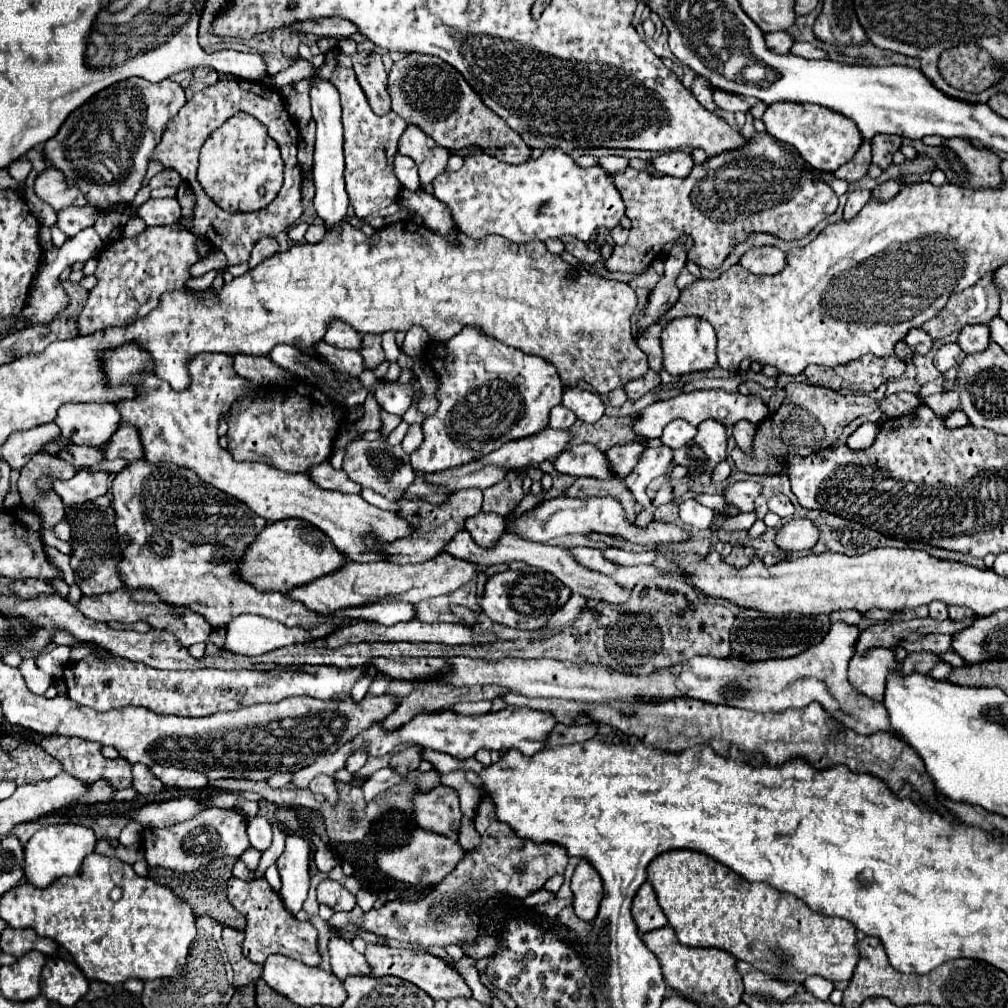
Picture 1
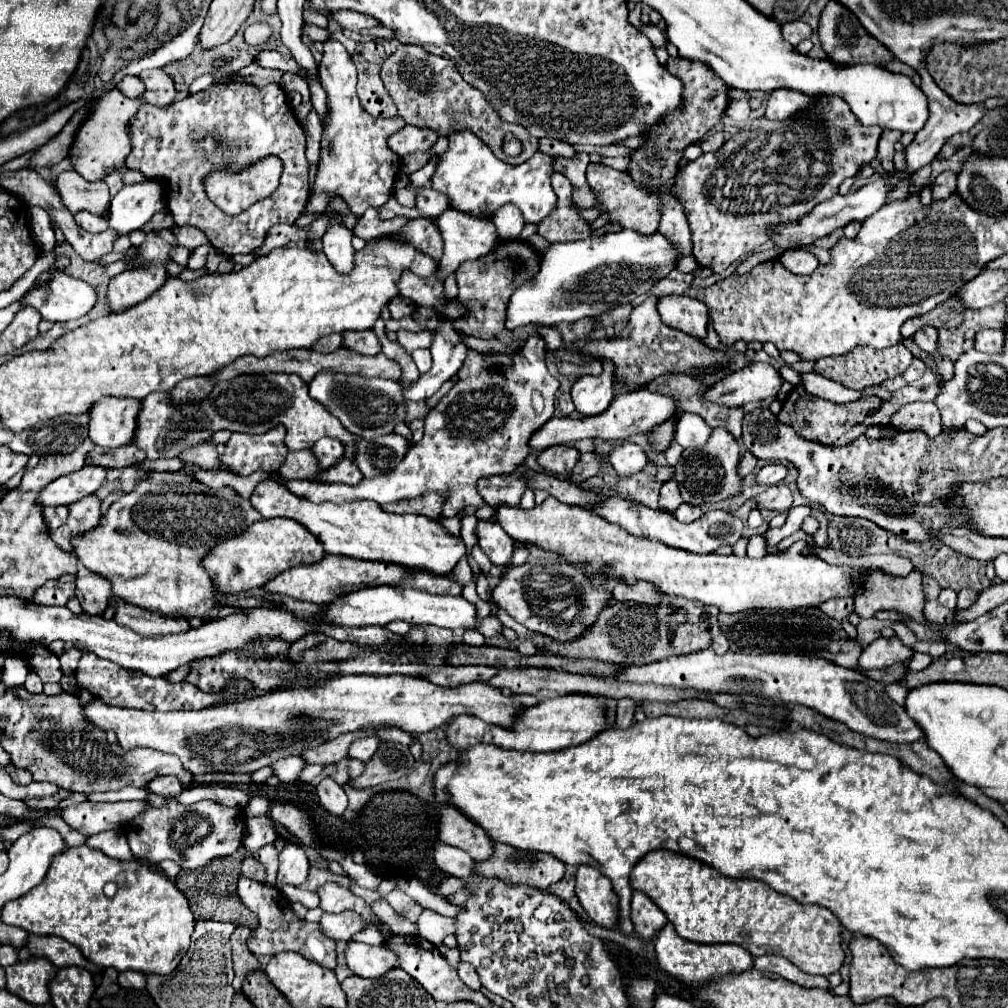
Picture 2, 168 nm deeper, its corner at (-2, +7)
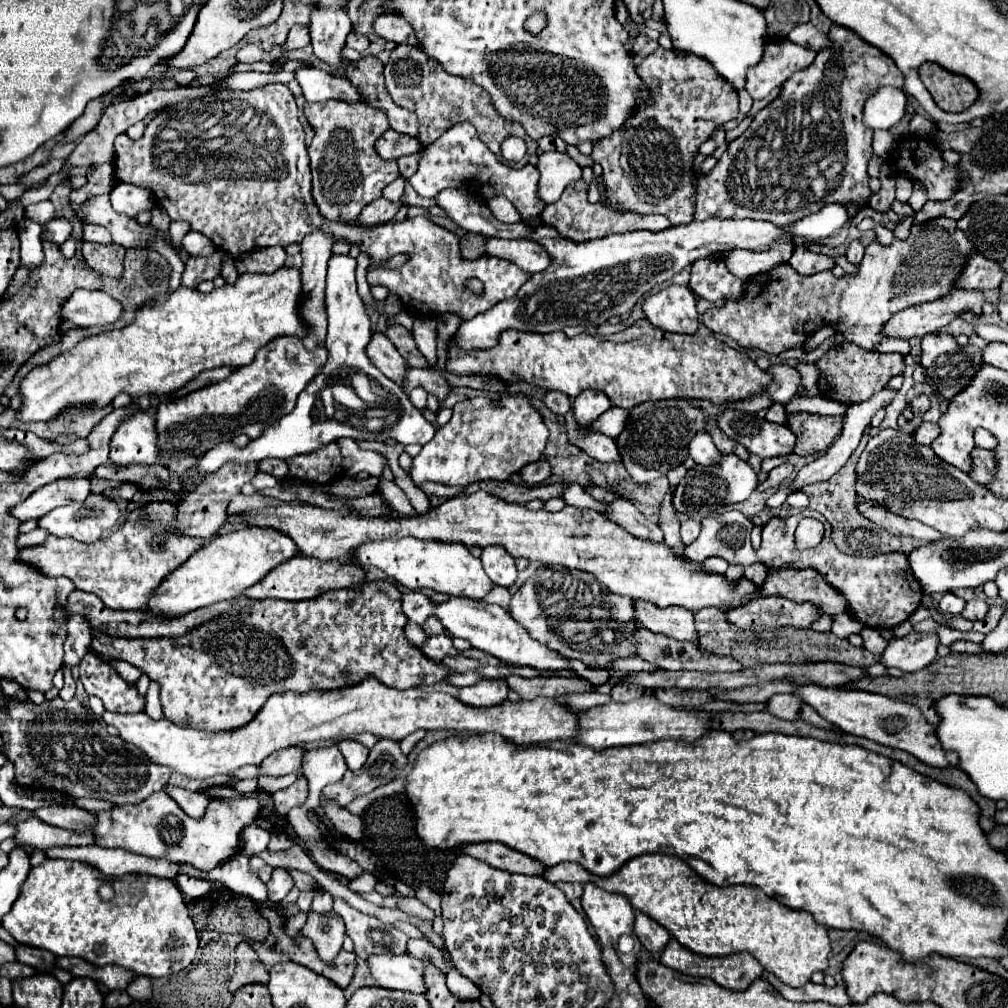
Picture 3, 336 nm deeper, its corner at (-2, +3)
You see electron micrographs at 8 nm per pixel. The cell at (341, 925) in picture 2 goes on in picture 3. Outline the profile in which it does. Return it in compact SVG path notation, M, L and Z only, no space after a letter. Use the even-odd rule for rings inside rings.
M310 912L308 922L302 928L302 934L314 942L320 958L324 962L330 962L342 950L346 926L340 916Z

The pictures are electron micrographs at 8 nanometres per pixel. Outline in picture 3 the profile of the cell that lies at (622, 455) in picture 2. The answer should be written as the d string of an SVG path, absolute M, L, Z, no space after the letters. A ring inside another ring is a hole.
M572 410L566 414L566 420L568 420L568 438L572 444L582 448L590 458L594 458L598 462L608 462L608 464L620 462L620 450L616 446L616 440L612 440L604 434L598 434L598 432L584 434L572 418Z

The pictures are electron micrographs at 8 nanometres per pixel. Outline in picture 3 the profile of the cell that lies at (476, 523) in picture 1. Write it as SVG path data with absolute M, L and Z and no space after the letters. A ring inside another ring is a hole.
M488 546L482 550L480 556L486 574L490 576L490 580L498 586L510 586L516 582L516 566L514 566L514 558L502 550L502 546Z

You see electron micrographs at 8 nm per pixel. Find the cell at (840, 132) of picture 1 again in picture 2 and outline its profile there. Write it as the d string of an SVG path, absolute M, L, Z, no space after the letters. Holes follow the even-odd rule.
M780 88L780 90L774 90L768 98L768 106L766 106L766 118L768 120L776 120L776 122L782 122L790 116L794 116L798 110L804 110L812 104L814 100L810 96L804 96L796 90L786 90L786 88Z

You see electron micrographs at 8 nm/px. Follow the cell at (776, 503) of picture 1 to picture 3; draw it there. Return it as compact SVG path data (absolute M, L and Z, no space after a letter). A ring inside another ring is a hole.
M792 492L792 494L788 494L788 498L786 498L786 502L784 502L786 506L792 506L792 508L806 508L808 506L808 498L806 498L806 494L804 492Z

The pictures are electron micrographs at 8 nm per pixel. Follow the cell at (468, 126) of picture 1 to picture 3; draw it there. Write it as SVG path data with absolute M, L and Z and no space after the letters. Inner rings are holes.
M398 44L390 54L390 60L384 68L384 76L386 76L386 90L392 96L394 104L402 106L402 108L406 108L406 110L410 110L418 116L418 122L420 122L418 138L424 146L438 140L454 124L470 122L476 128L480 140L484 140L486 146L498 158L502 158L500 144L502 144L504 138L508 138L508 136L522 138L528 144L528 152L516 164L518 168L526 166L528 158L538 152L538 144L524 132L524 128L518 122L510 122L510 120L504 120L502 116L498 116L498 112L492 106L490 96L480 86L476 86L470 80L448 74L436 60L430 60L418 46Z

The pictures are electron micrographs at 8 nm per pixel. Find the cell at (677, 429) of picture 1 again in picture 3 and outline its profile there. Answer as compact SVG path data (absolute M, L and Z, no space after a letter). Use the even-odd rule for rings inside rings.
M700 432L692 438L692 442L688 444L688 452L690 452L690 458L694 458L696 464L718 464L720 462L720 452L718 448L714 446L712 438L708 432Z

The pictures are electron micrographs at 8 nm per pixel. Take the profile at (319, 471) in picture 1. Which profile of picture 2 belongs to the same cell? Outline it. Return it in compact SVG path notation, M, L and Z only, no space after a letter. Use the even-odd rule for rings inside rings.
M310 450L300 452L288 452L282 466L278 468L278 474L288 480L312 480L322 470L316 470L316 460L312 458Z

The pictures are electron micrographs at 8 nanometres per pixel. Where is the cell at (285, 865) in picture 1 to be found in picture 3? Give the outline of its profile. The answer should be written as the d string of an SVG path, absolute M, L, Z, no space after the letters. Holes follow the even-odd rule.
M274 868L272 878L268 880L266 886L268 886L268 900L274 902L274 904L278 904L278 902L282 902L282 900L286 898L286 894L292 890L294 880L292 880L292 876L290 876L288 870L284 870L284 868Z

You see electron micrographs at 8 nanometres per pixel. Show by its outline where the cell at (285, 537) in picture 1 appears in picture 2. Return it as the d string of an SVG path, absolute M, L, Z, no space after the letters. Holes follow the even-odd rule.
M274 518L274 520L260 520L246 528L236 538L228 538L220 542L216 548L212 548L210 554L206 554L200 562L204 570L210 574L214 588L222 594L236 594L242 590L264 586L268 580L272 580L276 574L302 566L302 564L314 564L322 560L324 548L294 520L286 518Z

